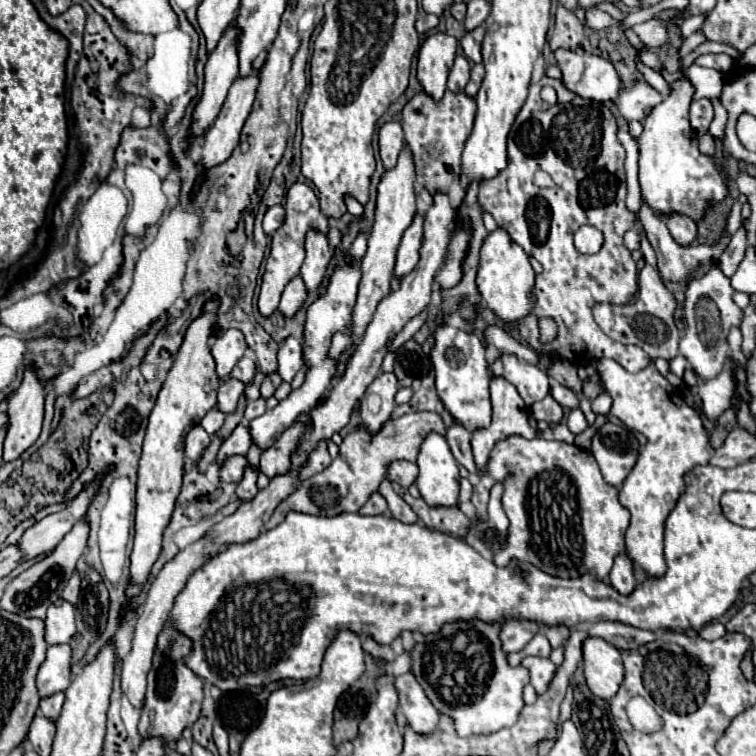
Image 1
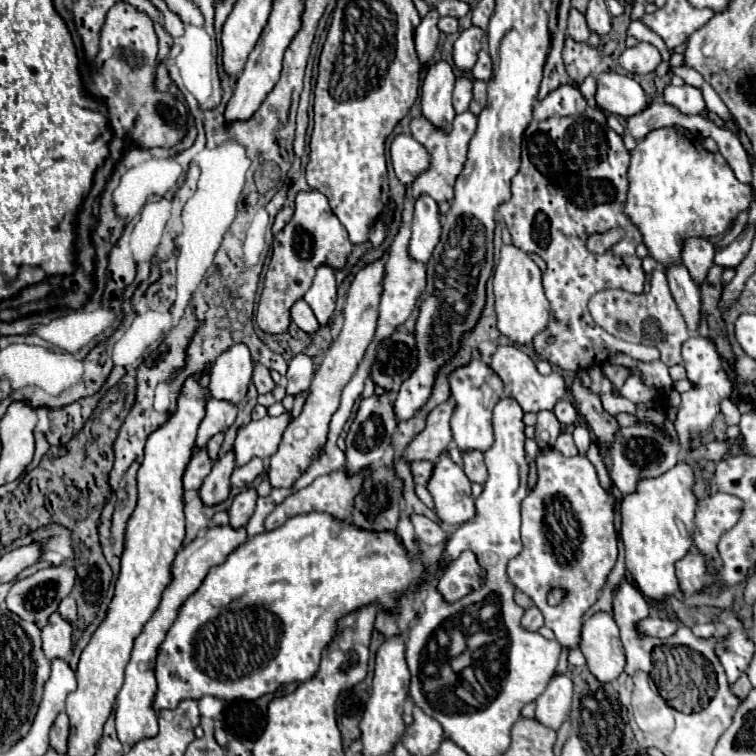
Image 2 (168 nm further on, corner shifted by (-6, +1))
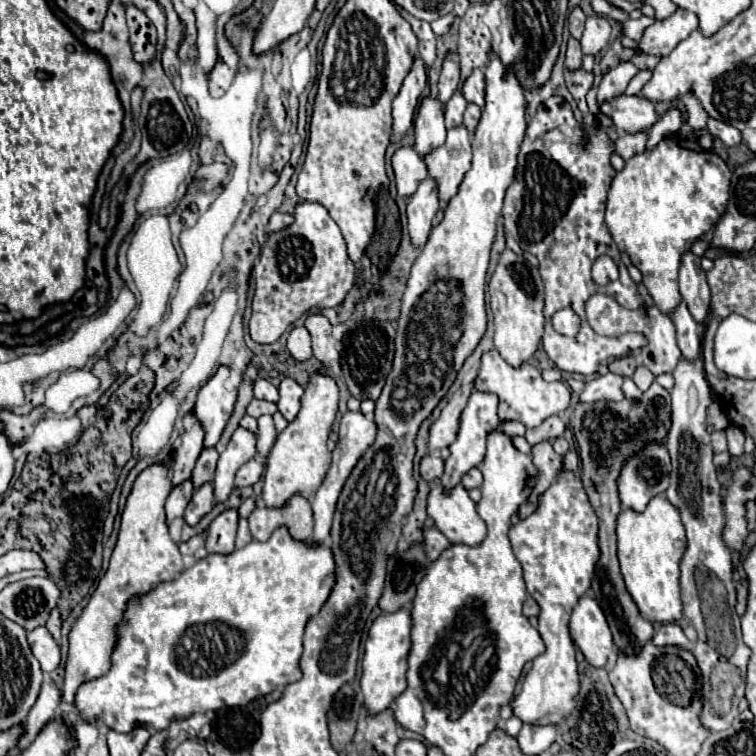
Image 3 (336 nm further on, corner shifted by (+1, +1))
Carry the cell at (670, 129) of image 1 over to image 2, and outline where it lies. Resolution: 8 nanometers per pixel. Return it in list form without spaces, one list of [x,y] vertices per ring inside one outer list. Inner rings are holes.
[[[668,126],[648,132],[632,150],[632,164],[628,170],[630,190],[624,212],[632,218],[638,230],[644,236],[644,244],[652,258],[656,258],[664,268],[680,262],[680,250],[688,236],[712,238],[720,236],[728,230],[728,226],[736,220],[742,210],[750,208],[752,202],[752,186],[740,184],[730,170],[728,162],[720,152],[708,152],[702,142],[694,142],[694,134],[682,126]]]

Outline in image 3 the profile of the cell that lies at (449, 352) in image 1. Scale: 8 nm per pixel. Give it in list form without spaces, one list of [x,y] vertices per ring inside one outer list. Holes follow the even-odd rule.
[[[473,392],[465,410],[463,410],[463,416],[461,416],[461,430],[457,434],[457,440],[449,446],[451,450],[451,456],[449,460],[445,460],[445,474],[441,476],[441,486],[445,490],[445,494],[455,488],[461,478],[471,470],[471,468],[477,468],[481,462],[483,462],[483,456],[485,456],[485,448],[487,448],[487,434],[497,430],[501,424],[501,420],[497,418],[497,396],[495,394],[481,394],[481,392]]]

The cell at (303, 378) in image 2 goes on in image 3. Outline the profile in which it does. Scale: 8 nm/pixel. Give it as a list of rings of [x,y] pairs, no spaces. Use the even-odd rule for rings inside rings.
[[[283,378],[283,380],[281,380],[281,386],[279,386],[279,394],[281,394],[281,398],[279,398],[279,402],[277,402],[279,412],[283,414],[283,418],[285,418],[287,422],[293,422],[293,420],[297,418],[299,408],[301,408],[303,388],[301,388],[295,380]]]

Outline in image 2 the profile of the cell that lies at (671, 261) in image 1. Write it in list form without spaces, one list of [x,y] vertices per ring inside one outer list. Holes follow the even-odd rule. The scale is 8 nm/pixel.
[[[672,264],[666,268],[668,284],[672,290],[672,296],[688,324],[688,328],[694,332],[698,328],[700,320],[700,292],[694,278],[688,274],[688,268],[684,264]]]

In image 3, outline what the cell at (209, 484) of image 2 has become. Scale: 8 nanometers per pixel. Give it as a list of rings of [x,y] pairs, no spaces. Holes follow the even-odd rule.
[[[209,484],[209,486],[201,486],[201,490],[197,490],[197,492],[193,494],[191,504],[189,504],[187,510],[185,510],[185,522],[187,522],[189,526],[199,524],[199,520],[201,520],[205,514],[211,512],[213,504],[215,504],[215,502],[213,502],[213,486],[211,486],[211,484]]]

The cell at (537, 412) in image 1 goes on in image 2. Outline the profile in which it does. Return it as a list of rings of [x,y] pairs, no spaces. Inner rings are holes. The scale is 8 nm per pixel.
[[[542,410],[538,414],[536,422],[536,440],[540,448],[550,448],[556,442],[556,436],[560,434],[560,422],[552,410]]]

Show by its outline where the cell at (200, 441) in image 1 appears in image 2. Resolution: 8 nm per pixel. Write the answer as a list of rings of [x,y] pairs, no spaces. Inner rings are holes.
[[[194,448],[192,450],[192,460],[190,464],[186,466],[186,472],[184,472],[184,490],[198,490],[202,480],[210,474],[212,470],[212,460],[206,452],[206,448]]]

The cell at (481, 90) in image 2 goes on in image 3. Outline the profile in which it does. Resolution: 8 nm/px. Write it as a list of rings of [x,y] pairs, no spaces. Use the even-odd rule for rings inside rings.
[[[469,104],[467,110],[465,110],[465,120],[463,120],[463,126],[469,130],[469,134],[475,134],[475,128],[477,128],[479,118],[481,118],[481,110],[479,110],[479,106]]]

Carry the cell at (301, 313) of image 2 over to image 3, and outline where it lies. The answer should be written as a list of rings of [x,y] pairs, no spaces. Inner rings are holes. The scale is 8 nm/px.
[[[297,326],[291,330],[287,338],[287,350],[297,362],[311,358],[311,336],[303,326]]]

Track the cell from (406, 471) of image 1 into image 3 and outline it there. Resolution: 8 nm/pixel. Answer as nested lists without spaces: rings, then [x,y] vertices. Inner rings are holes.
[[[429,454],[429,456],[425,456],[425,458],[421,460],[419,472],[421,472],[421,476],[423,476],[427,482],[433,482],[433,480],[441,478],[441,474],[443,474],[443,460],[441,460],[439,456],[435,456],[435,454]]]

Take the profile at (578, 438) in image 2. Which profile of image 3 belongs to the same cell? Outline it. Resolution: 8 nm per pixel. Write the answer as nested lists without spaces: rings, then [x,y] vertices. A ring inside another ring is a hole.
[[[569,450],[569,452],[563,456],[563,470],[565,470],[565,472],[573,472],[573,474],[579,472],[579,456],[577,456],[575,450]]]

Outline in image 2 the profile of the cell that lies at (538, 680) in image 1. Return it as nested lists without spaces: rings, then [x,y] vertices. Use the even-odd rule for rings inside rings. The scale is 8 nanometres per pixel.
[[[554,674],[546,690],[536,698],[536,720],[558,730],[570,714],[572,680],[564,674]]]

